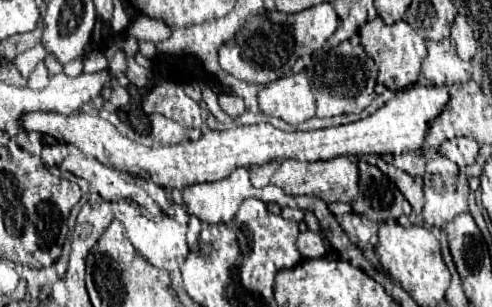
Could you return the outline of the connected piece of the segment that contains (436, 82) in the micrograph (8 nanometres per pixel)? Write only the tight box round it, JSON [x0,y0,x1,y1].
[422,40,472,86]

